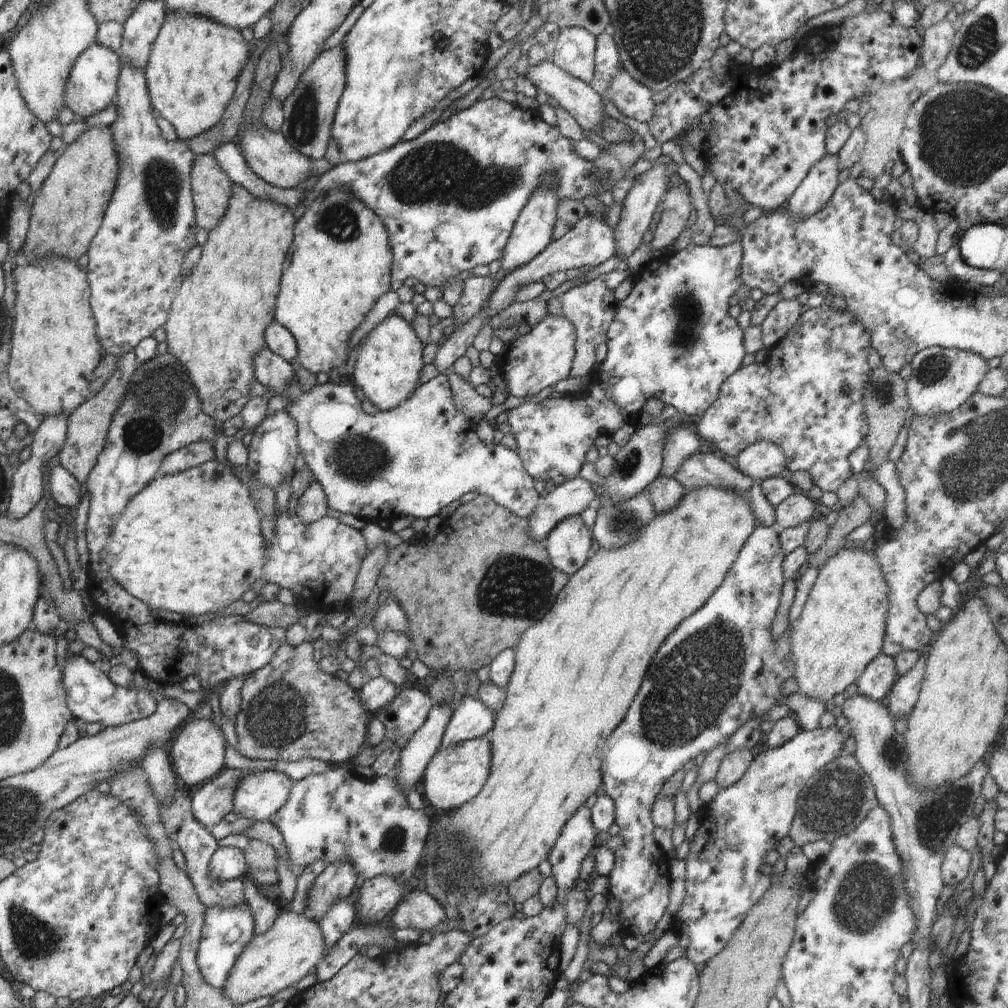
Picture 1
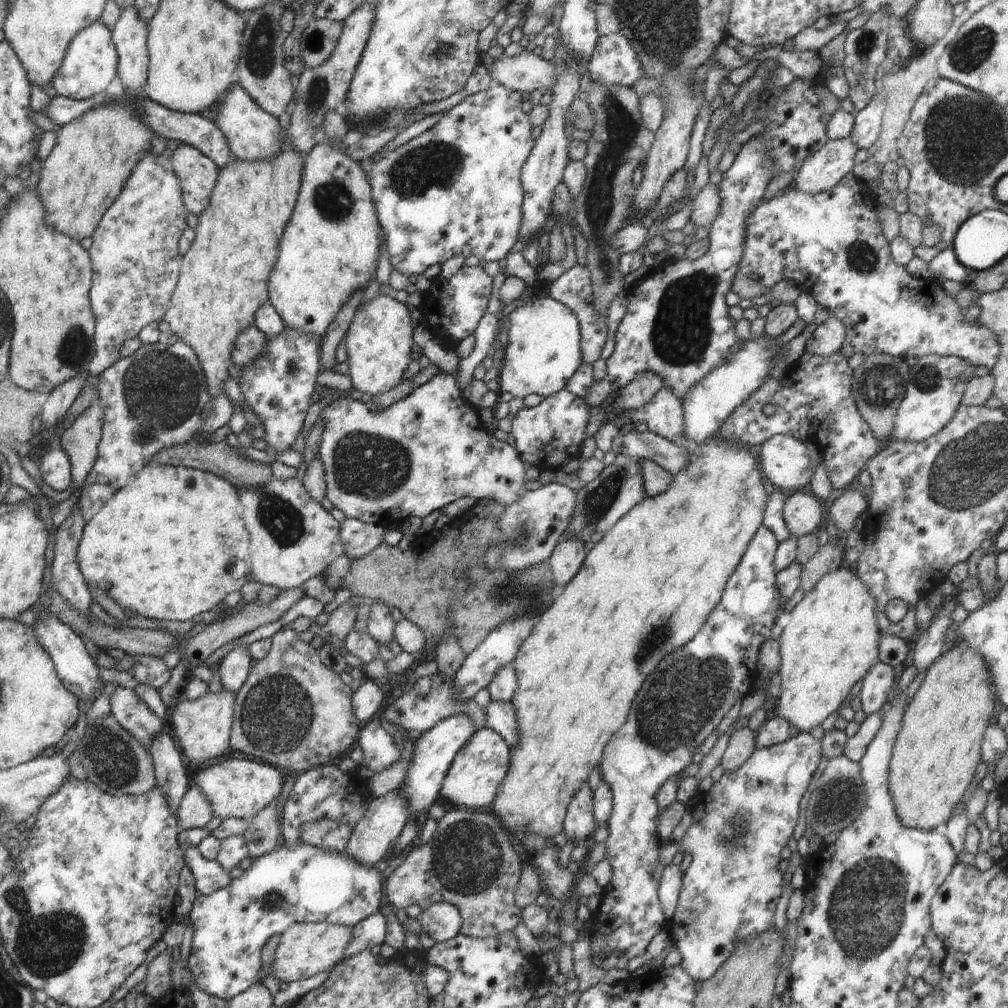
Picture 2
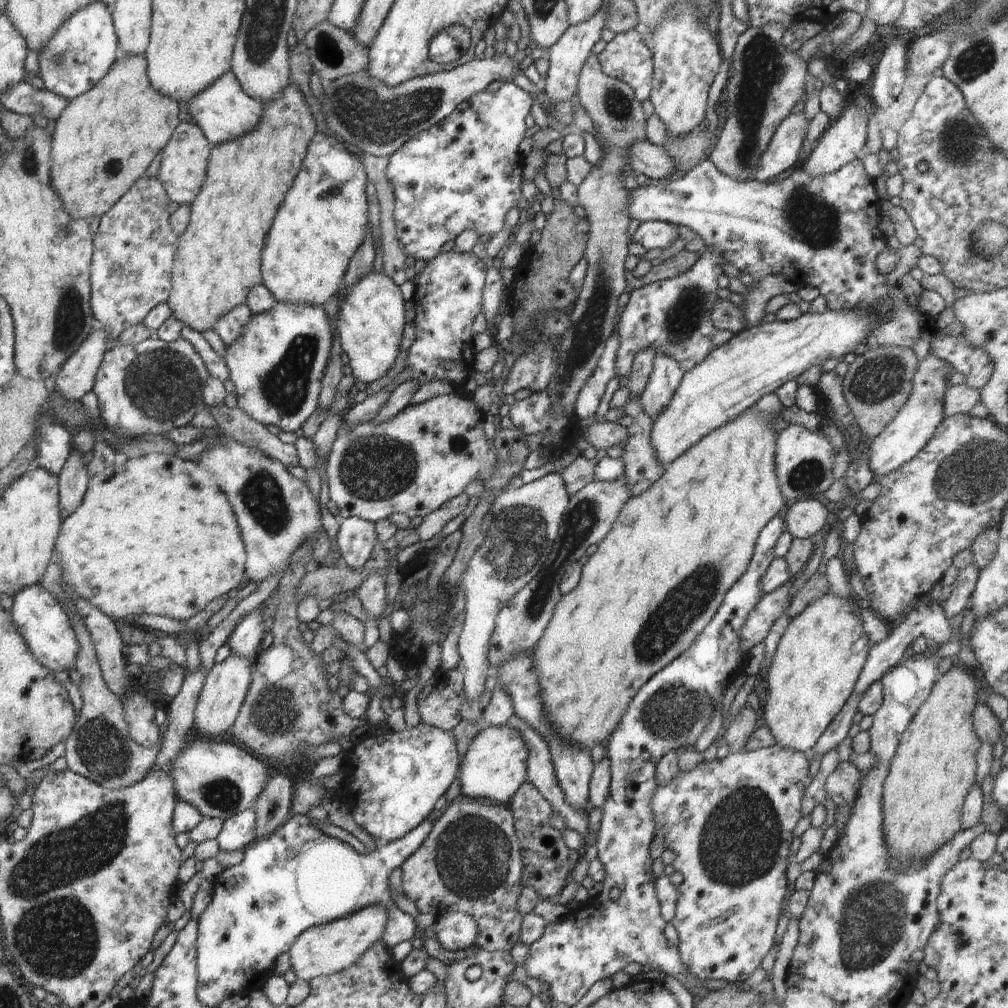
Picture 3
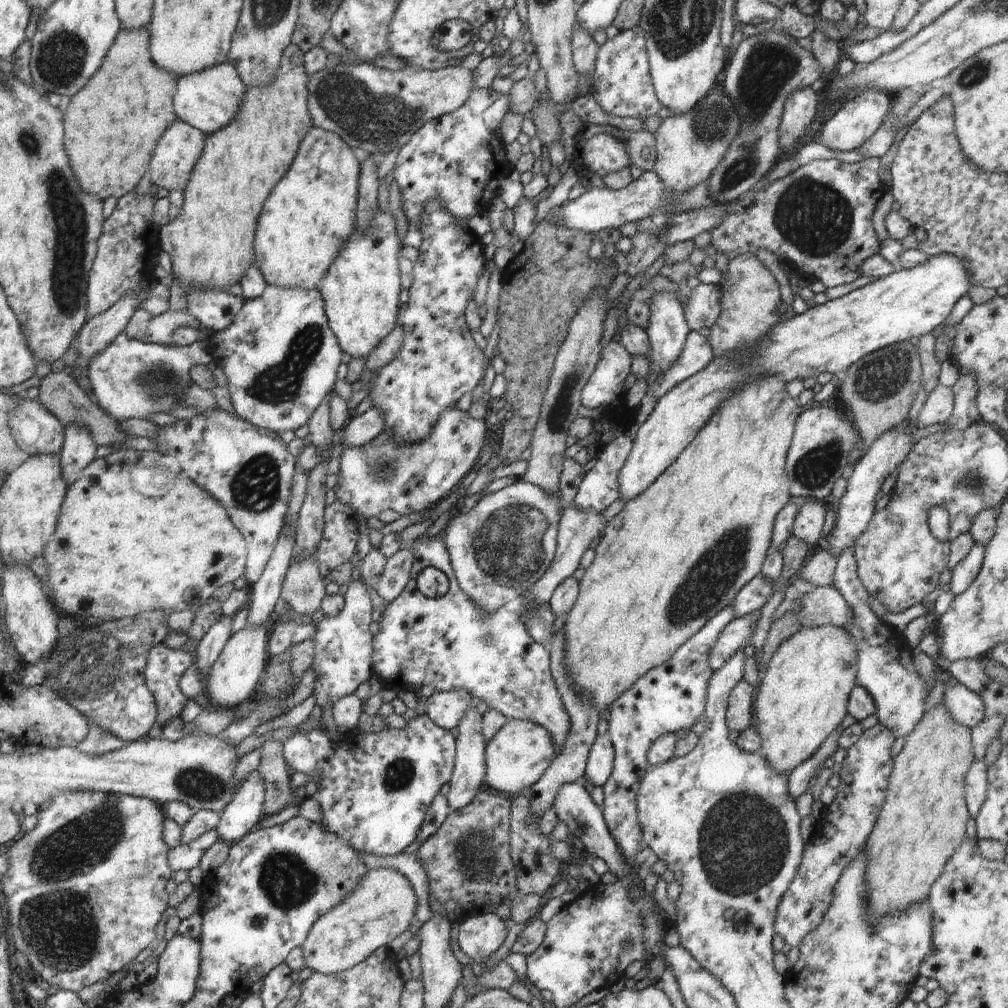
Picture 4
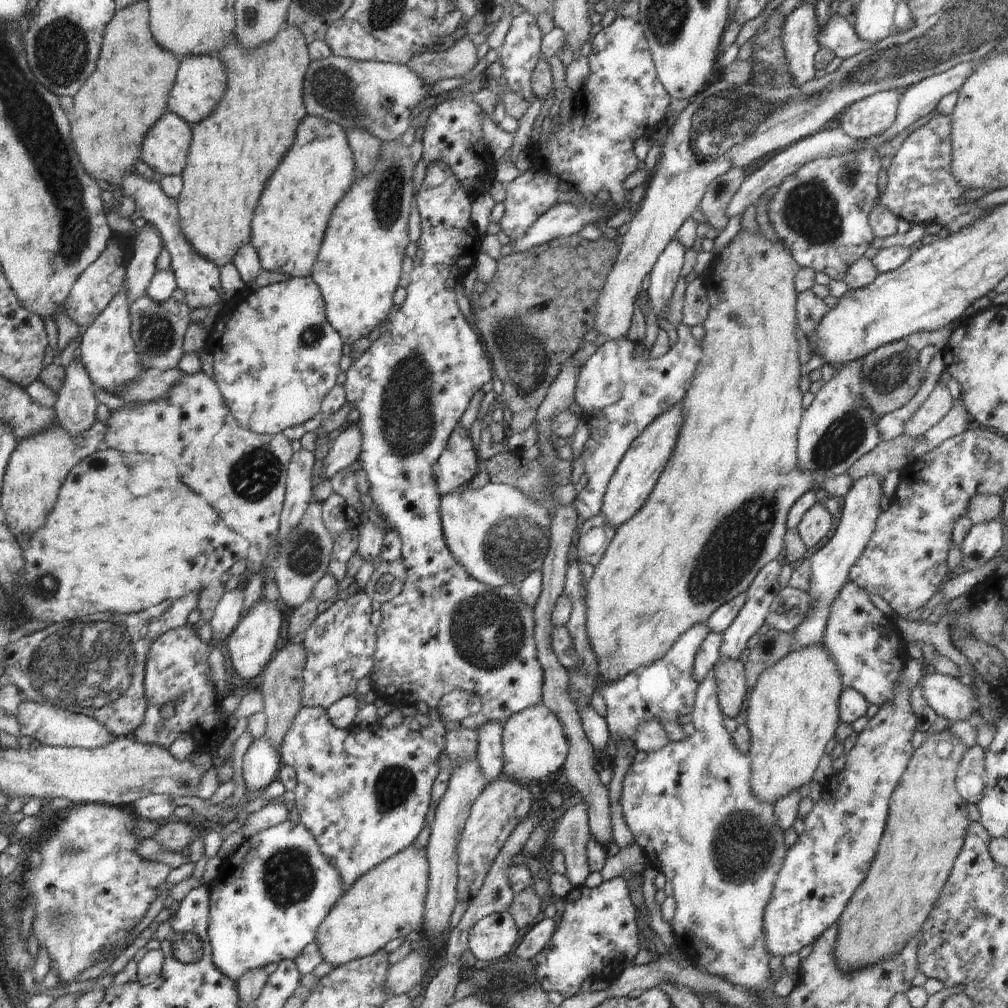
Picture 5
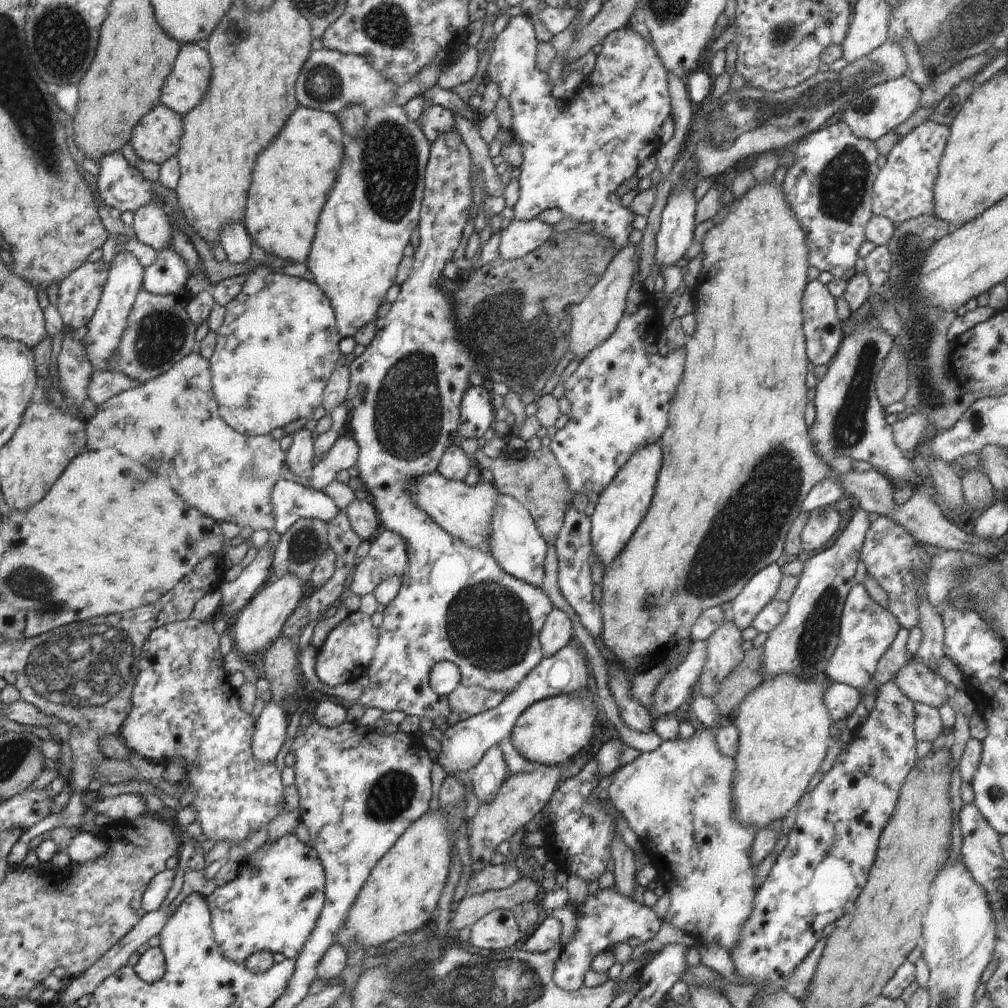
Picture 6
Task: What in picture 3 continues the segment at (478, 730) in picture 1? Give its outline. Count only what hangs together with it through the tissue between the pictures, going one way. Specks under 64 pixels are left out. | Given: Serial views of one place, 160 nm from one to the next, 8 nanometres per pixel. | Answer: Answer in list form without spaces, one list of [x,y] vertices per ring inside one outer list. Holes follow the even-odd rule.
[[[422,722],[415,728],[406,727],[400,732],[392,732],[388,728],[376,728],[376,730],[372,732],[372,736],[364,735],[364,740],[360,740],[357,767],[348,772],[350,784],[345,784],[340,793],[342,797],[345,797],[348,791],[356,794],[355,808],[348,807],[354,822],[371,834],[378,844],[386,844],[400,840],[434,815],[434,804],[444,796],[459,775],[461,759],[452,731],[443,731]]]

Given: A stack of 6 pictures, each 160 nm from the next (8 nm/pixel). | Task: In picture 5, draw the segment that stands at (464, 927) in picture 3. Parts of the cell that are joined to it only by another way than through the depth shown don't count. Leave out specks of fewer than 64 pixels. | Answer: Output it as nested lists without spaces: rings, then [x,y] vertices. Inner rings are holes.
[[[509,911],[492,913],[481,918],[471,929],[467,940],[468,949],[475,958],[492,962],[508,954],[518,942],[520,929]]]

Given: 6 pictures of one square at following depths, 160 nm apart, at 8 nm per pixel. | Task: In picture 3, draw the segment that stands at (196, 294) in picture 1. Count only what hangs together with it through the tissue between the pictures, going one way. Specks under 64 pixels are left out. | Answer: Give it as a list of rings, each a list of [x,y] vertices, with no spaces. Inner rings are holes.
[[[291,81],[283,90],[282,96],[278,98],[278,100],[264,103],[265,107],[263,108],[263,116],[261,117],[260,124],[253,129],[251,133],[246,133],[244,136],[234,139],[233,141],[213,145],[211,147],[211,155],[209,156],[204,184],[190,205],[191,217],[189,225],[187,229],[177,237],[177,251],[171,274],[172,290],[167,305],[170,307],[171,316],[179,320],[183,326],[189,326],[192,330],[200,332],[200,334],[204,334],[204,332],[208,332],[208,330],[214,330],[215,324],[219,322],[222,316],[228,314],[233,308],[246,303],[248,293],[252,291],[255,286],[261,284],[261,256],[268,230],[272,228],[274,216],[276,216],[276,212],[278,212],[278,208],[280,208],[280,204],[282,204],[282,200],[284,200],[288,189],[292,186],[302,166],[302,161],[306,156],[308,145],[316,133],[316,121],[312,113],[310,113],[310,106],[305,100],[302,91]]]

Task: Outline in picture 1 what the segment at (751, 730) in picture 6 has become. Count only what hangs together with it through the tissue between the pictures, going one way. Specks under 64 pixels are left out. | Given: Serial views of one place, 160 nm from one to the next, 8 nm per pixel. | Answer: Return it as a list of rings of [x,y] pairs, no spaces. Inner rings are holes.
[[[849,545],[844,550],[840,550],[836,556],[832,556],[824,566],[819,570],[816,584],[812,586],[808,601],[804,606],[800,616],[791,622],[792,630],[788,632],[788,644],[790,644],[790,658],[794,660],[794,675],[800,694],[804,694],[806,697],[815,699],[818,702],[823,702],[825,705],[832,701],[832,698],[838,694],[842,694],[851,684],[858,681],[858,678],[862,676],[862,672],[868,667],[868,664],[875,660],[883,650],[884,641],[884,628],[886,627],[886,616],[888,615],[888,584],[882,576],[882,570],[876,562],[876,556],[872,554],[872,551],[867,552],[862,549],[862,545]]]

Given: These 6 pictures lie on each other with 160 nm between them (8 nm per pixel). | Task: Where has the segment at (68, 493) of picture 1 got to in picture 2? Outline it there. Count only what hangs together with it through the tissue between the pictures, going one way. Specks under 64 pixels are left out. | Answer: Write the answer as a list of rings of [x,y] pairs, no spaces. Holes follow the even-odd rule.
[[[57,442],[48,446],[48,452],[40,458],[43,482],[56,492],[64,492],[72,482],[71,463]]]

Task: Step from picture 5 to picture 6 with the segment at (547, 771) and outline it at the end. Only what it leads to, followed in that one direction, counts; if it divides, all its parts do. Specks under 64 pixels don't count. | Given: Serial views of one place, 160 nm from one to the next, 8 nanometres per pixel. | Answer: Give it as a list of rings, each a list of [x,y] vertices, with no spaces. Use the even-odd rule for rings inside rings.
[[[587,689],[580,695],[558,695],[532,703],[518,717],[510,742],[531,763],[562,766],[589,747],[588,741],[592,738],[594,727],[598,726],[595,705],[593,695]]]

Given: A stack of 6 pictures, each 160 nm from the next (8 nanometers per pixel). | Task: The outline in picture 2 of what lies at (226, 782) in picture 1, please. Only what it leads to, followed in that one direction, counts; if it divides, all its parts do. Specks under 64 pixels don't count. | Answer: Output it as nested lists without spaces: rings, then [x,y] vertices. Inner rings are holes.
[[[192,786],[186,792],[176,814],[182,830],[205,828],[214,816],[208,798],[197,786]]]

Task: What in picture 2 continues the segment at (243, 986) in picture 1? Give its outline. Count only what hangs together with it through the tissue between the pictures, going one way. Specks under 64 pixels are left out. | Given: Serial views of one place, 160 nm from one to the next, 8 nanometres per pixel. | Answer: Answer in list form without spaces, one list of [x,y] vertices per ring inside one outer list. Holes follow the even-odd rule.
[[[333,920],[325,923],[305,921],[293,923],[281,935],[270,968],[271,976],[279,983],[290,983],[314,977],[320,972],[330,972],[339,962],[342,962],[344,950],[351,943],[351,928],[352,926],[344,927],[339,921]]]

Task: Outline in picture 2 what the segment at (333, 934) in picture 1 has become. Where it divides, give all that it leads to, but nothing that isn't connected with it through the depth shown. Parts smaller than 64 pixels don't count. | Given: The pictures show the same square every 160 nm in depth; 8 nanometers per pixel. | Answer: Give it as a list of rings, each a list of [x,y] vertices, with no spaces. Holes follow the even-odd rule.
[[[284,842],[268,855],[254,859],[252,867],[240,879],[212,895],[197,896],[190,923],[194,925],[194,941],[188,958],[194,983],[208,995],[230,1001],[234,996],[246,991],[252,984],[260,982],[262,972],[261,951],[268,938],[282,935],[284,930],[296,923],[325,923],[339,921],[350,927],[382,910],[384,904],[381,874],[372,865],[360,865],[346,852],[338,853],[324,848],[315,848],[302,842],[296,849],[288,849]]]

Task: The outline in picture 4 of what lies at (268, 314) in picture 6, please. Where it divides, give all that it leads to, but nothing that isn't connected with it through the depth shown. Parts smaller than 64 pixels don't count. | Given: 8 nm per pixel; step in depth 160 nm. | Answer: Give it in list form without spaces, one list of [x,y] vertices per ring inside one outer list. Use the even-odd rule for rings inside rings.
[[[266,285],[262,296],[245,300],[236,318],[223,331],[213,332],[206,340],[213,362],[227,376],[230,396],[236,414],[243,421],[262,431],[280,433],[298,430],[309,421],[338,380],[336,369],[340,366],[340,348],[336,335],[330,330],[321,292],[300,287],[282,288]]]

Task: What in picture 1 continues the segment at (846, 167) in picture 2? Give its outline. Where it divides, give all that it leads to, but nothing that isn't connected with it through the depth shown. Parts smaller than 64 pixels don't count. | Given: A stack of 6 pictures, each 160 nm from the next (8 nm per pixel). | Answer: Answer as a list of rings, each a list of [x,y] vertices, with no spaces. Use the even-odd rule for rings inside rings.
[[[826,154],[814,164],[787,201],[792,216],[796,216],[796,220],[804,220],[824,208],[838,187],[839,174],[838,154]]]

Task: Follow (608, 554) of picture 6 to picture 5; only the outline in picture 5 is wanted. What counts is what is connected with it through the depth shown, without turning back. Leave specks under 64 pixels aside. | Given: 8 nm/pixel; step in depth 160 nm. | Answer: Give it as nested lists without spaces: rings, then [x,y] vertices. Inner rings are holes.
[[[682,399],[667,411],[661,412],[652,422],[632,441],[630,448],[620,459],[602,500],[602,509],[599,516],[615,528],[623,525],[631,516],[640,510],[644,501],[649,497],[655,487],[660,472],[672,456],[680,429],[683,425]]]

